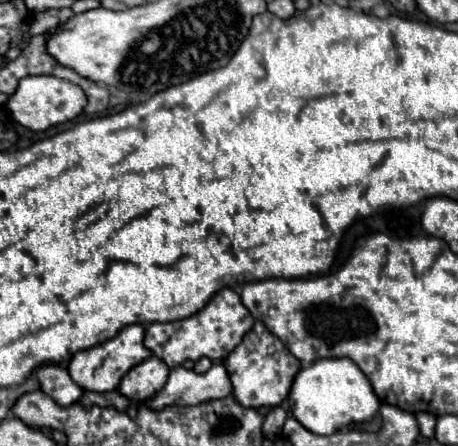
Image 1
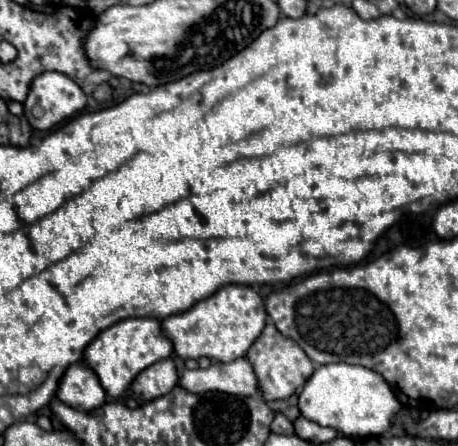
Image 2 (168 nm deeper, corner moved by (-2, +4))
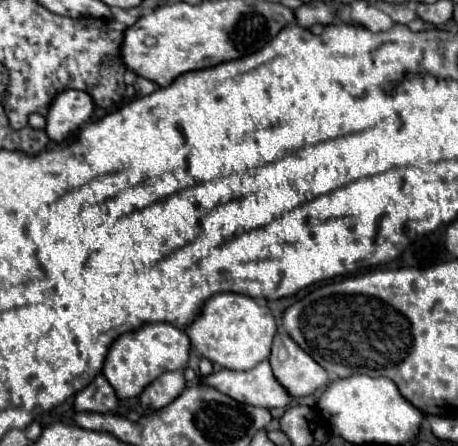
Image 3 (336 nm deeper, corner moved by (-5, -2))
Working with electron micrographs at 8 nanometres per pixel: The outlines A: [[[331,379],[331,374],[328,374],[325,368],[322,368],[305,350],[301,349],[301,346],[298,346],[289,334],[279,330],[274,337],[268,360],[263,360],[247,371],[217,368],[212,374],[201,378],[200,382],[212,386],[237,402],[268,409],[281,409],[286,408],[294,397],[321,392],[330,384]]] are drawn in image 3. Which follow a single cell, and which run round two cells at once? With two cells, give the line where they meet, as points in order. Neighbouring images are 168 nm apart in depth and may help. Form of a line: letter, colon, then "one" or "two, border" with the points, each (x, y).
A: two, border (268, 360), (273, 376), (293, 397)

